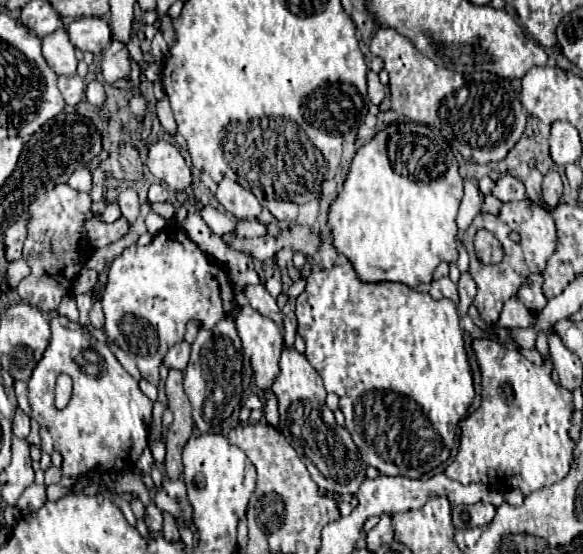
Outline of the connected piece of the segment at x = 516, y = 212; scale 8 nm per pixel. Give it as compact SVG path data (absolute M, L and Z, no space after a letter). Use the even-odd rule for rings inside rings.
M519 200L519 202L505 202L499 214L479 214L473 224L463 232L463 244L469 252L471 258L471 266L469 266L469 274L473 276L475 284L477 284L477 294L473 304L477 306L481 320L497 320L499 312L503 308L503 302L507 298L517 296L517 290L527 282L527 278L531 274L539 274L543 272L545 264L547 264L547 256L551 256L551 252L555 252L557 248L557 232L555 232L555 222L551 220L551 216L541 208L535 206L531 200ZM479 228L485 228L489 232L493 232L499 242L503 244L505 256L501 264L493 264L493 266L485 266L483 262L479 262L473 254L473 236ZM509 232L517 232L519 234L519 242L513 242L509 238Z

